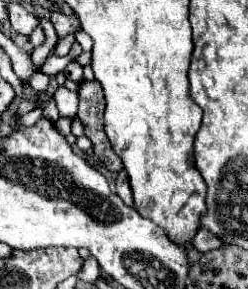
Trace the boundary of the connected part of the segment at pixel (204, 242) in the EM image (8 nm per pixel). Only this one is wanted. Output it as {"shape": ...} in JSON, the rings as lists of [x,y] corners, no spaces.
{"shape":[[[198,230],[196,236],[190,240],[190,244],[198,250],[198,252],[210,252],[216,250],[218,246],[222,246],[222,242],[218,242],[218,238],[214,238],[214,234],[210,234],[208,230]]]}

